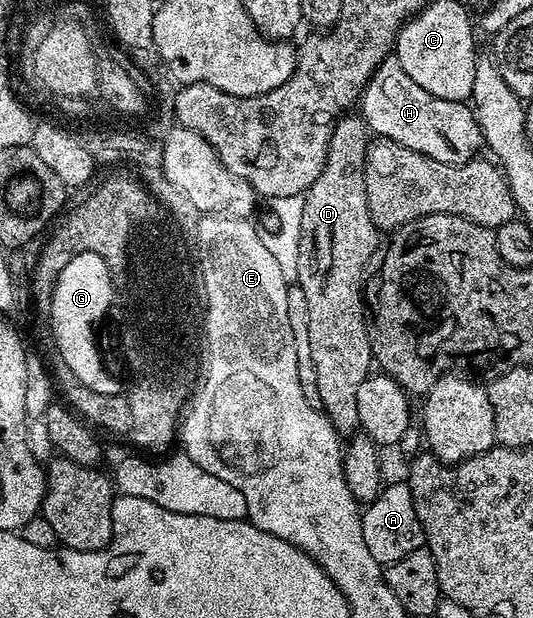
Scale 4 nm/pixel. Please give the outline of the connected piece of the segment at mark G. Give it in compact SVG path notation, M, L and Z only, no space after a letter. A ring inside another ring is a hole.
M80 253L68 261L68 265L60 270L55 282L54 292L48 308L48 324L54 334L56 347L64 358L68 369L76 373L76 381L80 385L88 385L95 393L119 394L118 379L106 368L102 355L98 352L99 340L90 332L94 322L107 318L107 311L113 299L112 277L109 276L108 265L104 257L96 253Z

